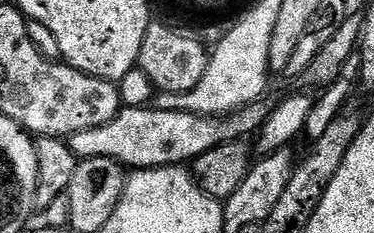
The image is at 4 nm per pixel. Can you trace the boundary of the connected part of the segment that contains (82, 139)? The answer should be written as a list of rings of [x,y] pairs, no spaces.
[[[262,103],[246,105],[224,117],[201,117],[199,113],[157,107],[123,107],[108,123],[88,131],[76,131],[69,137],[68,144],[79,159],[112,159],[130,171],[182,167],[193,163],[204,151],[220,147],[220,143],[253,138],[266,123],[268,109],[264,106]]]

